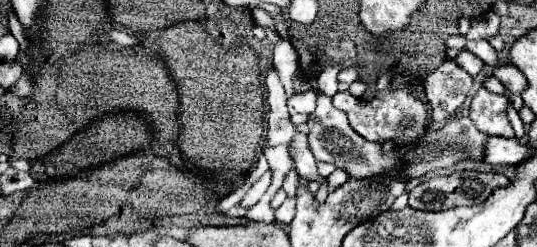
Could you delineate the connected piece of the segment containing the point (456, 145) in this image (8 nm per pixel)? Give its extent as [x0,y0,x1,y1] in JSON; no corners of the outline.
[307,92,487,180]

